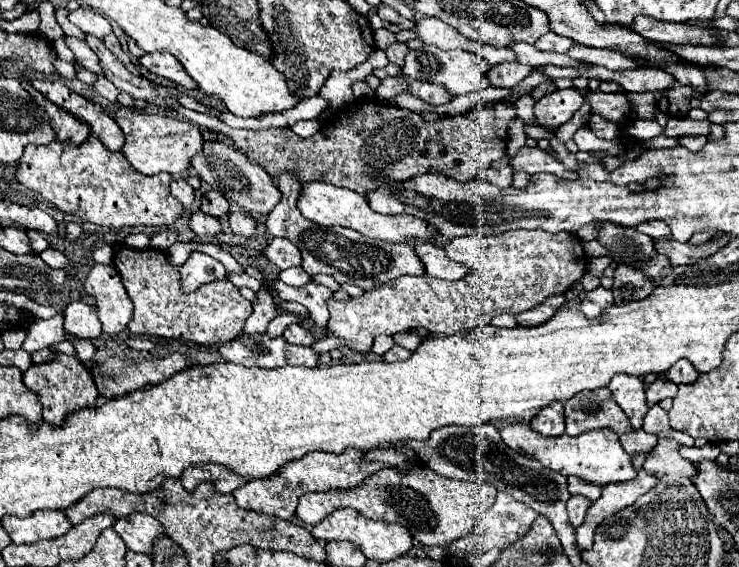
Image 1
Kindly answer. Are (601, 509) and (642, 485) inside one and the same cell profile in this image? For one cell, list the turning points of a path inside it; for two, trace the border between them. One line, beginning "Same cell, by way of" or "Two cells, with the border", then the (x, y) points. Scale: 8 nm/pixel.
Same cell, by way of (621, 502)

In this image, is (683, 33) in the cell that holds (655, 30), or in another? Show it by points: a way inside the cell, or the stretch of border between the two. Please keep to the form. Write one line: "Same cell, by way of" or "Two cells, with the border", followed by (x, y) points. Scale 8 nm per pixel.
Same cell, by way of (669, 36)

